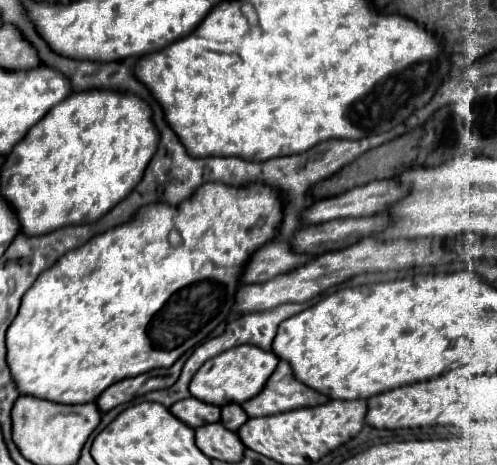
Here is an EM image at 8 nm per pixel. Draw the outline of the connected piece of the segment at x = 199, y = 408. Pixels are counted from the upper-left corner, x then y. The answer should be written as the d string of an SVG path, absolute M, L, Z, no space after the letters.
M194 396L178 400L176 404L172 404L170 412L178 420L188 424L190 428L198 428L198 426L210 424L210 422L220 422L220 408L212 406L212 404L206 404L198 398L194 398Z

